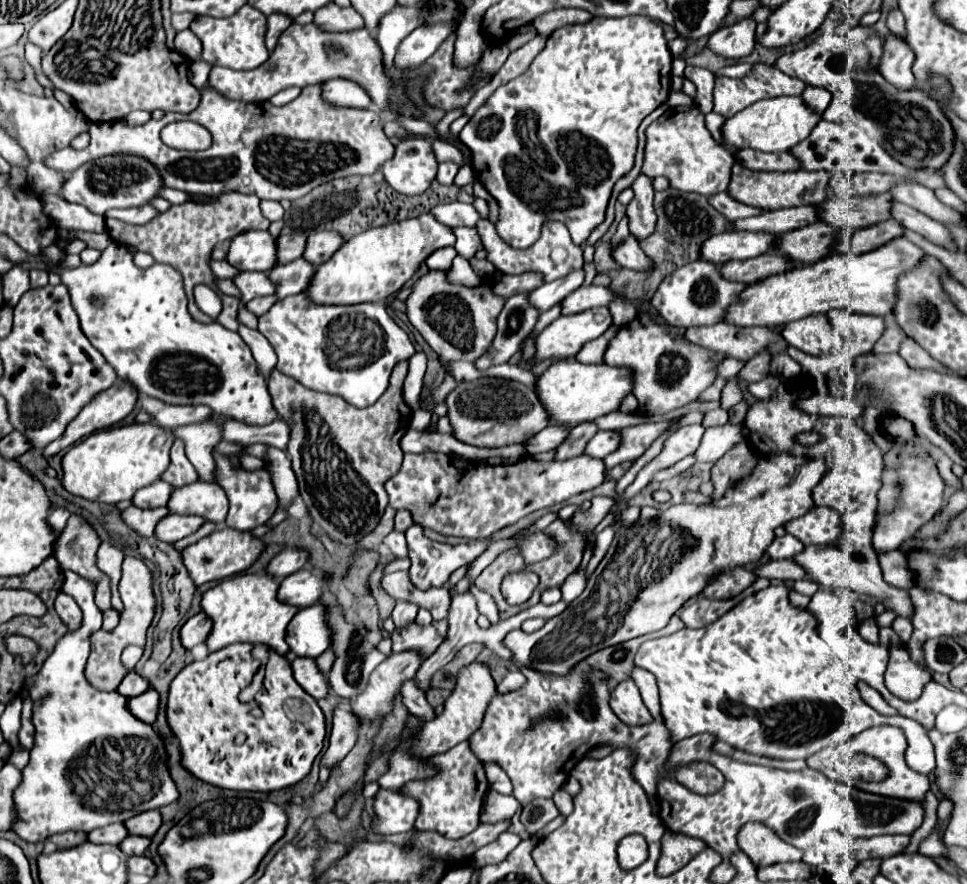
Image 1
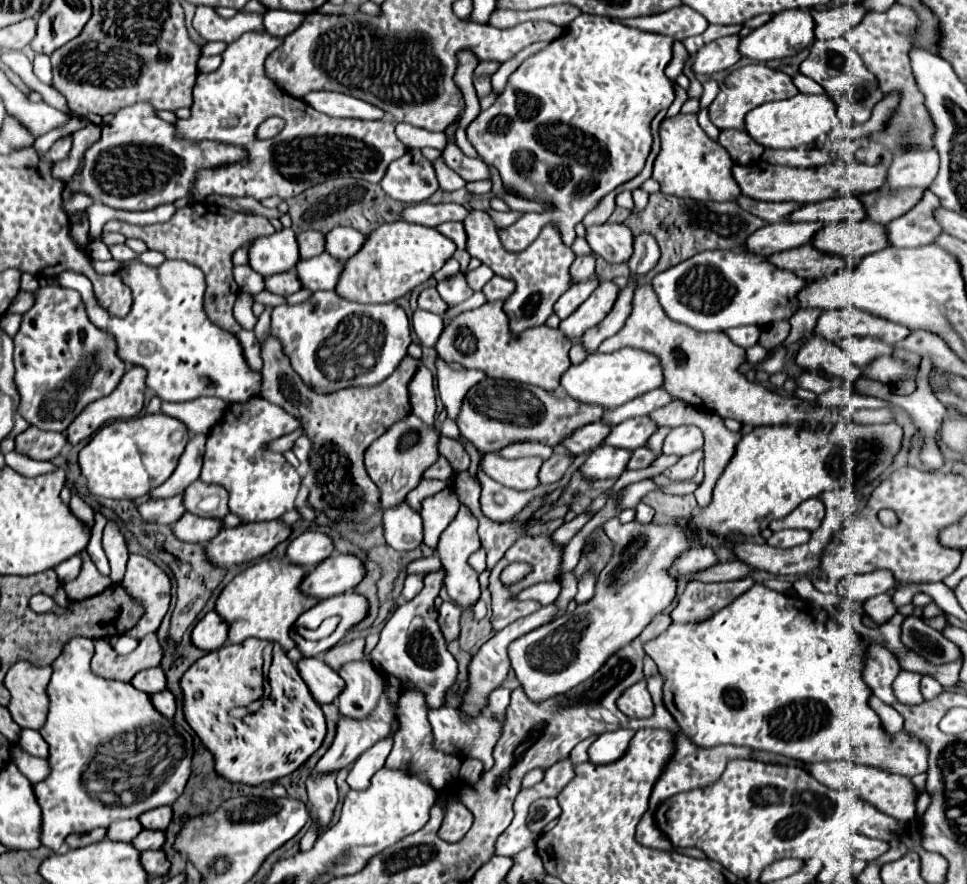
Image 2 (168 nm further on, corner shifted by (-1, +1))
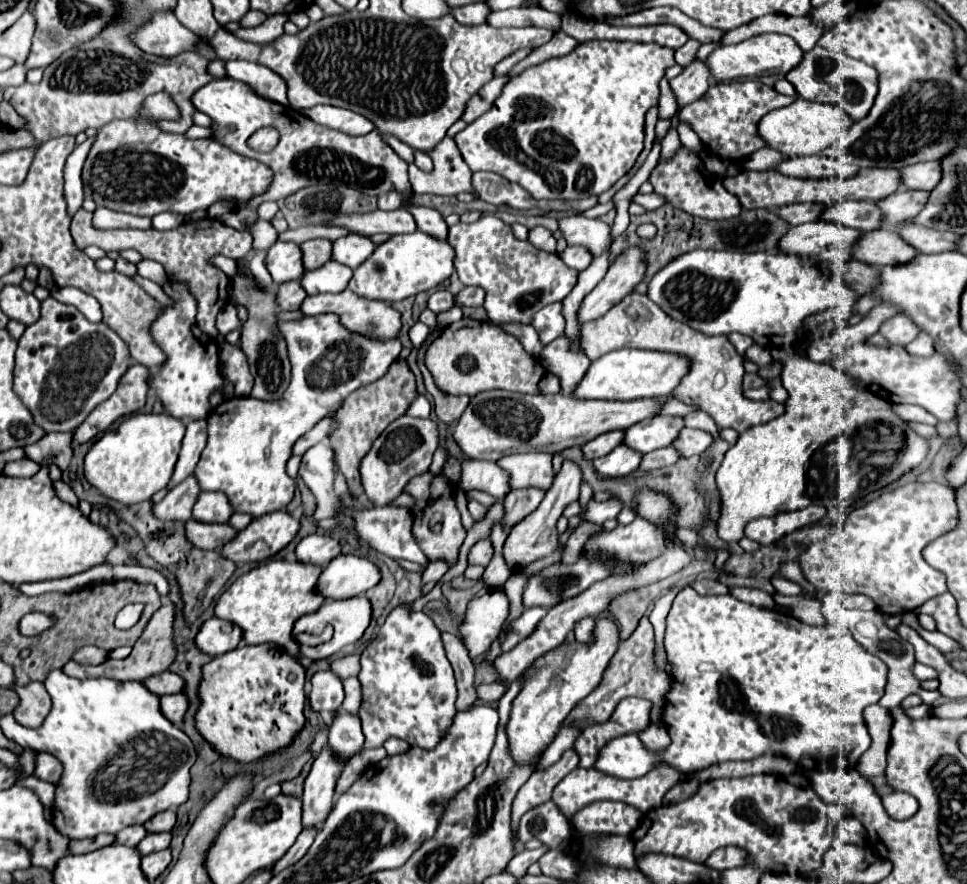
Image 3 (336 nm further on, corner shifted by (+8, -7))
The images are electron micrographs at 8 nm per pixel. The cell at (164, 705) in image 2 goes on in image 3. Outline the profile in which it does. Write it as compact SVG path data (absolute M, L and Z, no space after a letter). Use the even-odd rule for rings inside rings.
M171 694L171 696L161 696L161 710L167 720L171 720L177 726L183 726L183 716L189 708L189 700L185 694Z

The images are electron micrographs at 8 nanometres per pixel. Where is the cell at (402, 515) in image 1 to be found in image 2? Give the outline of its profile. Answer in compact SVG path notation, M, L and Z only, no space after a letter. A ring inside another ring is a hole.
M410 414L408 418L396 422L376 442L372 442L372 446L366 450L364 462L372 482L382 490L382 508L394 508L402 504L406 494L418 486L422 472L438 458L438 436L440 432L436 428L424 426L420 418Z

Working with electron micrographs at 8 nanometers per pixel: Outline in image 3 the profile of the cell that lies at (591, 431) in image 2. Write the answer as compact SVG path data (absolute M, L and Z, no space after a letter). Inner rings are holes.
M613 430L587 442L587 446L583 446L583 452L589 460L595 460L595 458L601 458L603 454L609 454L613 448L623 444L623 440L625 440L625 430Z

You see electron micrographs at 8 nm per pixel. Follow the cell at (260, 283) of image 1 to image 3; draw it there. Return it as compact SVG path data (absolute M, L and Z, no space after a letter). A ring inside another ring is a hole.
M299 280L285 282L277 288L277 304L281 310L299 310L305 298L307 298L307 292L303 290Z

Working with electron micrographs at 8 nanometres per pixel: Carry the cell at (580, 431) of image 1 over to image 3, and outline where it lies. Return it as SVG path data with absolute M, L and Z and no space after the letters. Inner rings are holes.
M511 490L503 500L505 508L505 516L501 520L503 530L511 530L517 522L531 514L539 506L543 496L545 496L543 490Z

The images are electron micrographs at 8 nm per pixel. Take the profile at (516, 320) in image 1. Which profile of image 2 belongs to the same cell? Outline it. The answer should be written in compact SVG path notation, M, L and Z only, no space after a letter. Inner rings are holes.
M472 210L468 218L464 220L464 228L468 234L468 252L470 256L478 258L482 264L494 270L498 276L506 276L516 282L516 292L512 298L504 302L504 310L508 312L510 318L510 332L520 334L532 326L540 326L548 320L548 316L554 312L552 306L554 302L568 290L570 278L568 278L568 268L574 262L576 254L572 252L570 246L566 246L560 238L560 232L556 230L554 222L546 224L540 232L540 236L522 252L512 254L506 252L498 240L498 230L492 222L492 218L482 212L482 210Z

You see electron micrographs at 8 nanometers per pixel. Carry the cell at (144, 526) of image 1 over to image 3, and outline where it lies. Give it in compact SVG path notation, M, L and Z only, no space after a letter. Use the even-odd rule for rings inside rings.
M191 474L181 484L171 488L169 494L159 504L155 504L155 516L187 522L191 518L191 508L197 502L199 494L201 494L199 482L197 482L195 474Z

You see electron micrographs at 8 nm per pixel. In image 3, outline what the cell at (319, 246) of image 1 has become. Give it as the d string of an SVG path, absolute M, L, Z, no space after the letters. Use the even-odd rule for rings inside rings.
M349 234L349 236L343 236L333 242L333 260L355 270L375 252L375 248L377 246L371 238Z

